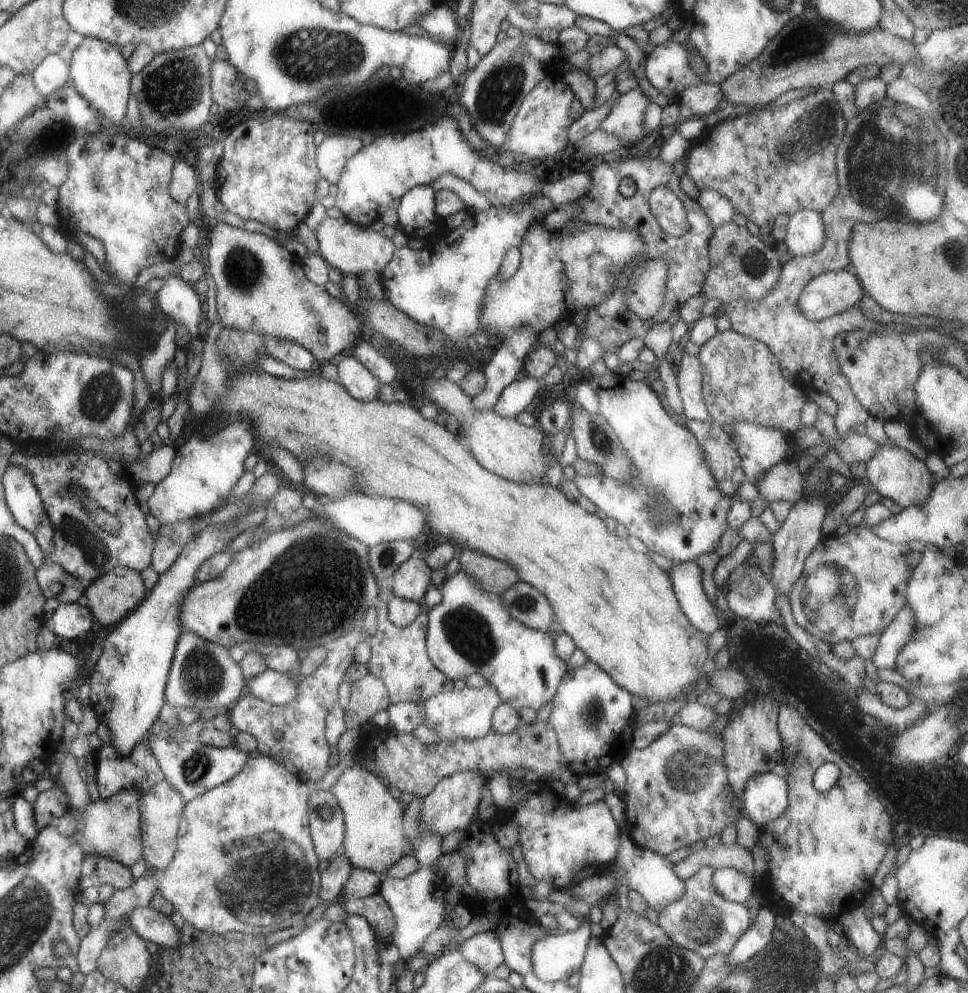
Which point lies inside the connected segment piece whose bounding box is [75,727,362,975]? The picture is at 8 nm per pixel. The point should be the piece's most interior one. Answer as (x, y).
(244, 861)

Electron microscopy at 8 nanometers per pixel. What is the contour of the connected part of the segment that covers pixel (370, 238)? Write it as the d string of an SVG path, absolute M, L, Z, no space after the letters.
M325 217L315 226L314 237L317 242L317 252L333 269L343 274L354 274L359 278L367 270L379 272L391 260L396 247L387 237L381 236L370 227L360 227L347 219Z

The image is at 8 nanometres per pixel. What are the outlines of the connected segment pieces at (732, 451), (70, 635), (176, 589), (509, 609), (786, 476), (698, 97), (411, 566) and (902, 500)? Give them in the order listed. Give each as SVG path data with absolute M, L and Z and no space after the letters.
M686 419L684 427L697 439L704 454L706 465L710 468L717 488L733 502L737 487L744 481L740 458L733 439L728 436L721 425Z
M66 603L59 606L49 619L51 631L62 641L81 641L91 628L93 618L84 603Z
M238 515L237 517L231 517L227 521L223 522L220 525L214 525L211 522L207 522L207 526L204 527L201 531L194 534L181 548L177 558L167 567L167 570L164 570L157 578L154 586L147 590L147 593L143 597L143 600L132 610L131 613L127 614L125 618L122 618L114 627L113 631L109 632L105 639L102 639L102 650L99 654L99 658L95 661L95 664L91 668L89 676L87 676L87 682L89 682L90 688L90 707L93 709L93 712L97 715L97 720L100 723L105 724L108 727L109 732L111 732L111 744L114 746L114 749L118 752L120 758L123 758L122 764L127 761L132 765L132 755L133 750L136 744L150 732L151 724L157 719L157 714L159 714L159 709L164 702L164 684L166 681L166 676L168 673L169 665L171 664L173 655L174 655L174 646L177 642L179 633L180 633L180 622L178 621L180 606L182 602L183 595L196 583L194 574L197 572L198 566L204 561L207 560L212 554L216 552L223 551L225 546L232 541L231 538L231 528L232 524L235 522L235 519L240 518L244 515Z
M517 582L505 592L497 595L507 615L518 620L523 626L543 632L549 631L553 622L553 610L549 602L533 587Z
M779 461L755 484L760 498L768 502L786 500L795 504L806 493L804 476L797 471L793 461Z
M699 83L683 89L677 101L689 108L692 116L704 118L714 111L721 98L723 95L718 84Z
M413 554L391 575L394 596L419 602L427 590L429 576L431 576L431 570L428 564Z
M879 446L876 453L865 463L865 476L869 486L881 497L890 498L901 508L922 504L929 496L936 478L932 475L924 461L913 457L902 448Z

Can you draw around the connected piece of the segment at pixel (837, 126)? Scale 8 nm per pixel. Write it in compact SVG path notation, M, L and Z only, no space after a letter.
M819 87L813 94L793 99L781 106L751 110L704 128L689 143L684 174L693 180L699 191L711 189L725 196L734 212L753 222L759 233L769 233L776 216L791 216L799 209L820 213L833 200L838 189L835 151L844 135L846 121L829 87Z

